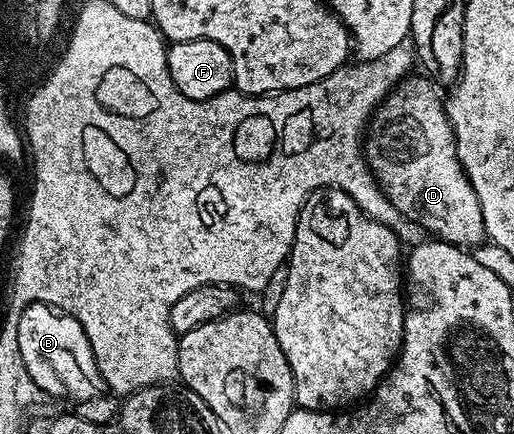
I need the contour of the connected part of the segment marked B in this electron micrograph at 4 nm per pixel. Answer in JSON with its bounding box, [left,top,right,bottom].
[18,302,107,400]

